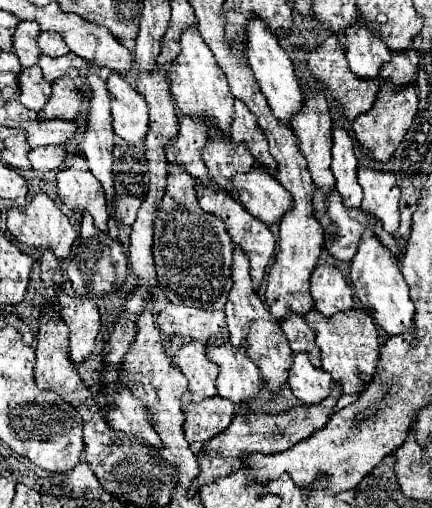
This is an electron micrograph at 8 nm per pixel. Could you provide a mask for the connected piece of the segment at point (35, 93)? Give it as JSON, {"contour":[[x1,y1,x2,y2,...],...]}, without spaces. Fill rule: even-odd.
{"contour":[[39,66,33,68,25,68,21,72,21,96,19,102,33,110,33,112,41,112,43,106,47,104,51,96,51,82,45,80,43,72]]}

